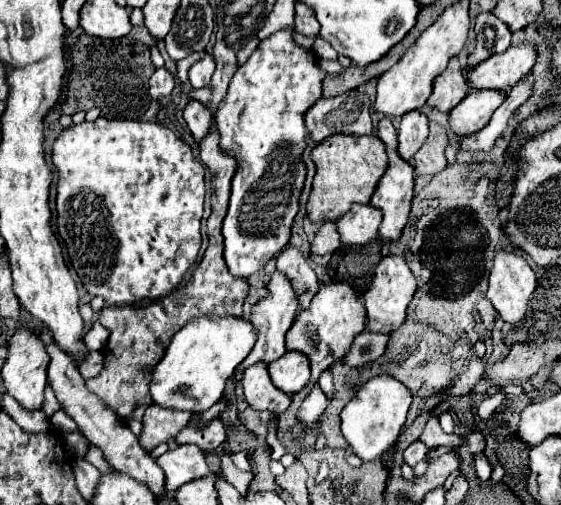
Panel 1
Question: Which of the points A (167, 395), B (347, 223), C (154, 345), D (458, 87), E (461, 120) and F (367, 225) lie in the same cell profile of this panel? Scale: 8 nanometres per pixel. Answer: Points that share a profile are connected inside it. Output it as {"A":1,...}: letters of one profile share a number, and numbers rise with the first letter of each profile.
{"A":1,"B":2,"C":3,"D":4,"E":5,"F":2}

